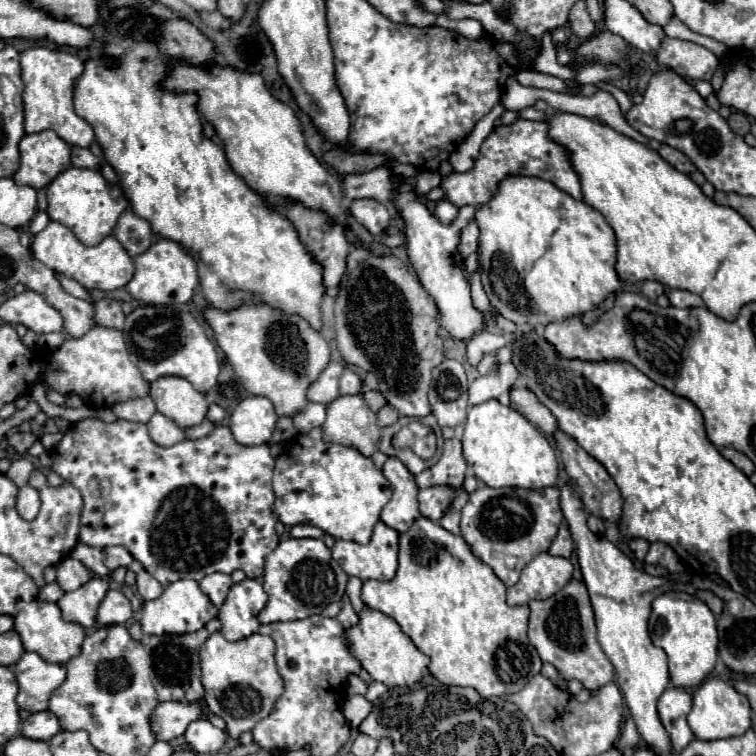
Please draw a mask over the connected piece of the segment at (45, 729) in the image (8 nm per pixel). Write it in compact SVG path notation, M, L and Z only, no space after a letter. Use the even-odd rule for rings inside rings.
M52 711L32 713L22 727L22 735L30 739L42 739L42 741L50 741L58 731L60 731L60 723Z

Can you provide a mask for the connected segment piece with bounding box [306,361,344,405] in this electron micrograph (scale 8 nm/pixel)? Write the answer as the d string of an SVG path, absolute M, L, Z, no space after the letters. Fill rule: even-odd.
M330 361L326 365L326 369L320 373L320 377L308 387L306 397L308 401L316 401L316 403L332 403L340 393L338 393L338 375L342 373L344 365Z

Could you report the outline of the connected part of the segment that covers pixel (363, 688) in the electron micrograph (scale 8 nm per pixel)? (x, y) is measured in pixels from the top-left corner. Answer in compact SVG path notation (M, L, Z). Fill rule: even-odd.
M350 675L350 679L346 681L346 687L348 687L348 695L364 695L368 691L368 685L358 677L358 675Z

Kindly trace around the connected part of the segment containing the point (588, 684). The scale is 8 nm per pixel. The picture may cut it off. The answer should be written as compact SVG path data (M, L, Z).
M570 579L558 593L542 601L530 601L528 607L530 607L528 639L536 647L544 663L552 663L554 667L558 667L560 675L566 681L578 679L586 689L592 691L600 689L602 685L614 679L614 667L596 639L594 611L584 581Z

